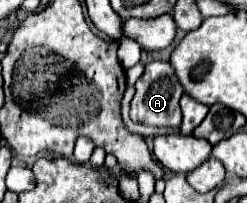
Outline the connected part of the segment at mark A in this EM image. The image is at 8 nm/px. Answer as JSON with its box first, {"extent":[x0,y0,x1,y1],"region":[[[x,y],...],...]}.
{"extent":[132,61,184,127],"region":[[[152,61],[146,65],[144,75],[136,83],[136,95],[132,101],[134,103],[134,117],[140,117],[140,123],[144,125],[164,125],[164,127],[180,127],[182,121],[182,111],[180,111],[180,97],[184,89],[172,69],[170,63],[166,61]]]}

